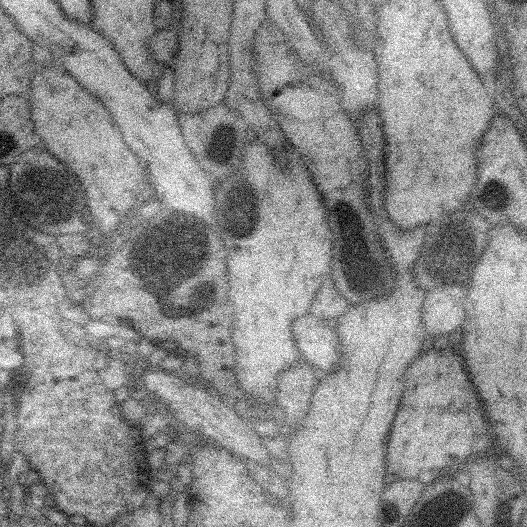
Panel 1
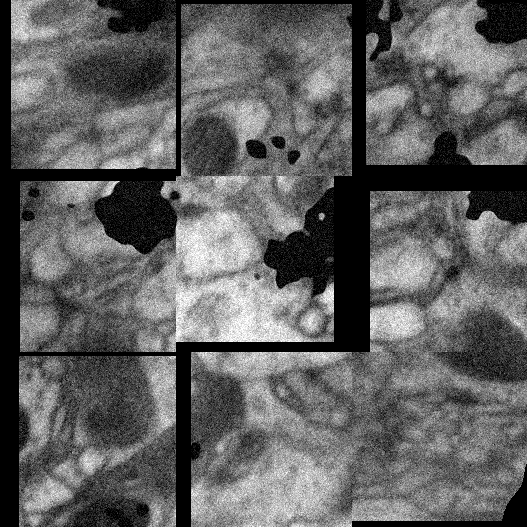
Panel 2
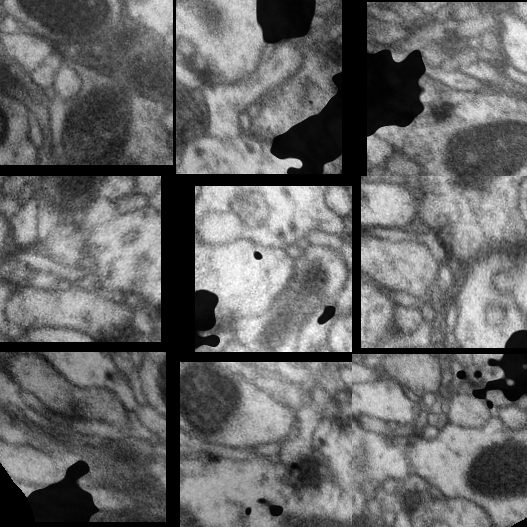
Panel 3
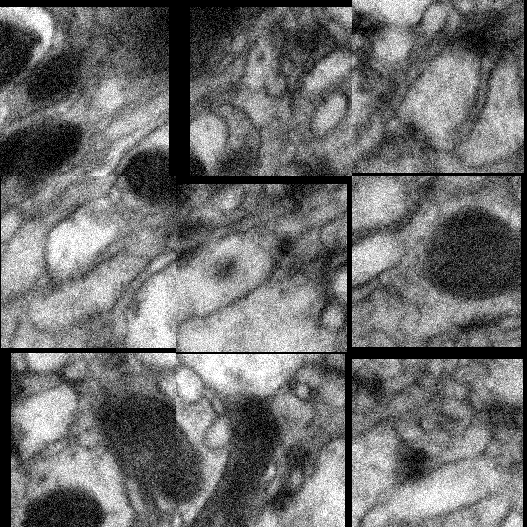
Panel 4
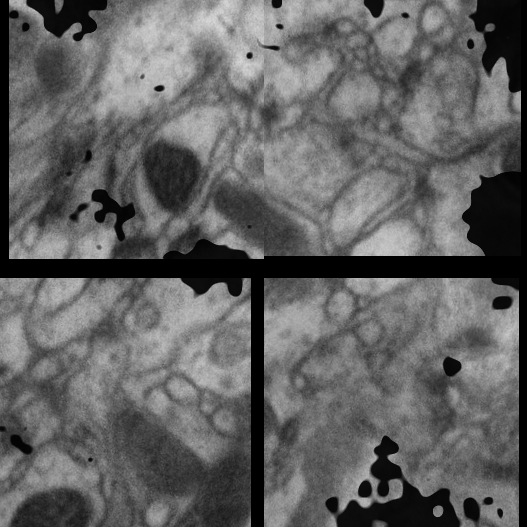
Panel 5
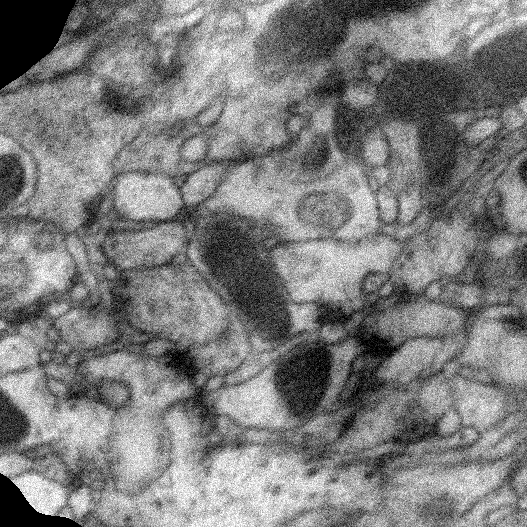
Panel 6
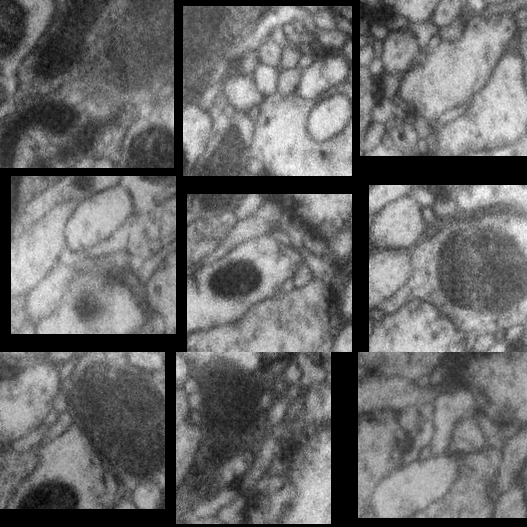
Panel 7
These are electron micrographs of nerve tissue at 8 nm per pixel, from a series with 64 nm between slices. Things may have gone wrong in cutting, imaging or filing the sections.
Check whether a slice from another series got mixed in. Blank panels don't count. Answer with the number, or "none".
1

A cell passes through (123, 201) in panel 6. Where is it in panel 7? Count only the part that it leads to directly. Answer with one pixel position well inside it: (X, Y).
(376, 281)

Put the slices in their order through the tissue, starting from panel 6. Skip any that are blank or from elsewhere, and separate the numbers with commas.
6, 5, 3, 2, 4, 7

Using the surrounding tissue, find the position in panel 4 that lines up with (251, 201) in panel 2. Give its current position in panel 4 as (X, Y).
(246, 219)

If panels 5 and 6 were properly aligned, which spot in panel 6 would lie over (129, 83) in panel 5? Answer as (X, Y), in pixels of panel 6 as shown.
(277, 487)

